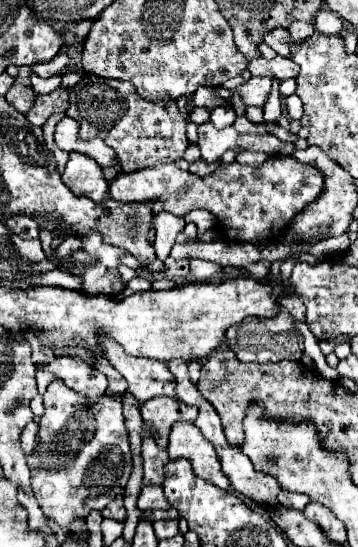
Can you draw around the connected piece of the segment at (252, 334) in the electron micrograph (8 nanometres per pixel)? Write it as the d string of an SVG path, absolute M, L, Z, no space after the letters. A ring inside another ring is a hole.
M282 312L274 318L244 318L240 324L230 326L226 332L226 346L236 352L240 362L278 362L278 360L300 360L304 354L304 338L294 328L292 318Z

